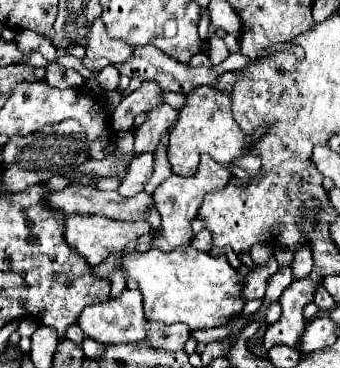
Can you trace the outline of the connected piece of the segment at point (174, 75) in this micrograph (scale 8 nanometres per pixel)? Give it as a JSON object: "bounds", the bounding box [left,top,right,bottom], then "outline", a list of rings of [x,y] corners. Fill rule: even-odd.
{"bounds":[116,46,220,94],"outline":[[[154,46],[134,48],[134,58],[124,64],[116,64],[116,68],[120,74],[126,74],[130,78],[140,76],[144,80],[154,80],[162,90],[172,90],[180,94],[188,94],[200,84],[212,86],[220,80],[216,66],[188,68],[186,64],[160,54],[160,50],[156,50]]]}

